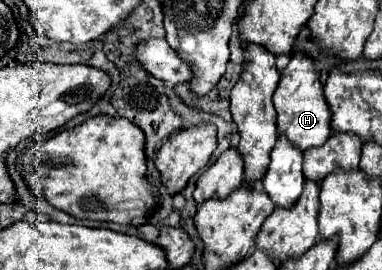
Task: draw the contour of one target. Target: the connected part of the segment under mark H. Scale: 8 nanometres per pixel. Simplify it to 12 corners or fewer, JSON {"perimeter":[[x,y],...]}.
{"perimeter":[[296,52],[274,92],[278,132],[302,150],[330,132],[316,60]]}

